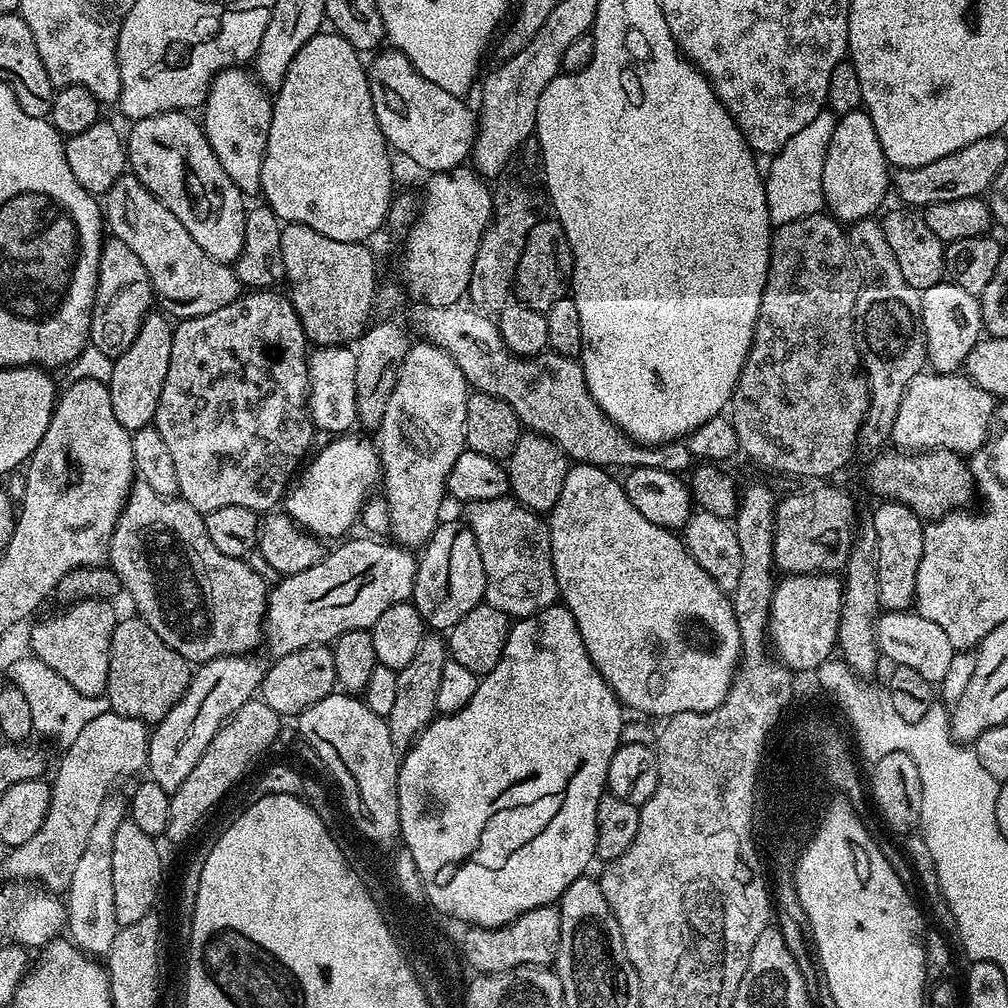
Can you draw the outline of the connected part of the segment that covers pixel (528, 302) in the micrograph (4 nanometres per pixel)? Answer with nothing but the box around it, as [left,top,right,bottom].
[514,218,572,313]

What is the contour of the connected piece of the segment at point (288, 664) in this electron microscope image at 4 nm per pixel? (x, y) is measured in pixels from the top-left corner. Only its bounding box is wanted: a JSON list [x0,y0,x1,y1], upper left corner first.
[258,644,337,718]

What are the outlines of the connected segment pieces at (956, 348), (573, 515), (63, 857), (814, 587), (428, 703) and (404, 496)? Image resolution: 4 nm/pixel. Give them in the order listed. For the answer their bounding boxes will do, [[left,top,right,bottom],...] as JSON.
[[922,282,984,374],[546,463,742,718],[4,711,150,894],[768,574,843,673],[386,634,450,750],[378,343,470,550]]

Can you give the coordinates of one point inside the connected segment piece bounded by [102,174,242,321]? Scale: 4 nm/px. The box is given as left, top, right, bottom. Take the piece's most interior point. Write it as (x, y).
(188, 283)

